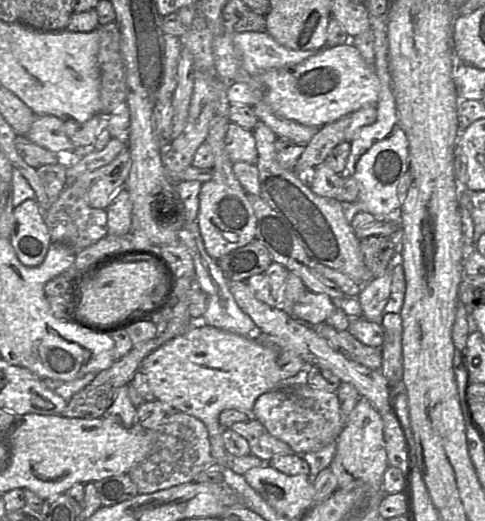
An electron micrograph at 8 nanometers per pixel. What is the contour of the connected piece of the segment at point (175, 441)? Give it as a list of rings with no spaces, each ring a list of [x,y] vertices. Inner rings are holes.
[[[177,412],[169,422],[151,430],[153,430],[153,447],[149,455],[127,473],[140,494],[154,493],[192,482],[199,473],[211,467],[228,467],[235,473],[243,475],[252,468],[267,465],[268,462],[253,455],[237,457],[227,454],[227,460],[221,466],[212,455],[210,437],[204,423],[182,412]]]

